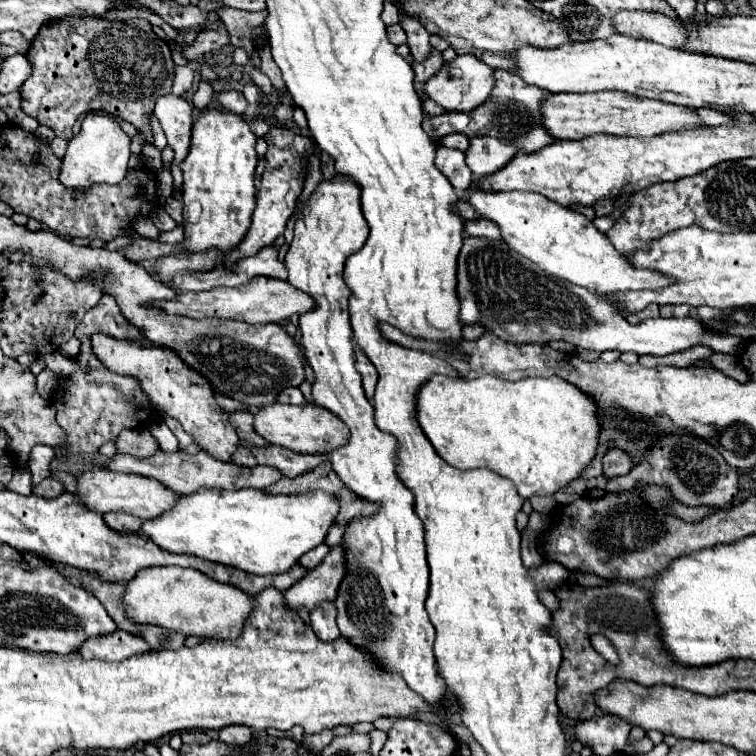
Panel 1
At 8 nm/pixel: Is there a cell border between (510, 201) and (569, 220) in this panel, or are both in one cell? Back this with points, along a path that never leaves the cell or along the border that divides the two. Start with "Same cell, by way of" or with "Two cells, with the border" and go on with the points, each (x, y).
Same cell, by way of (557, 221), (569, 218)

